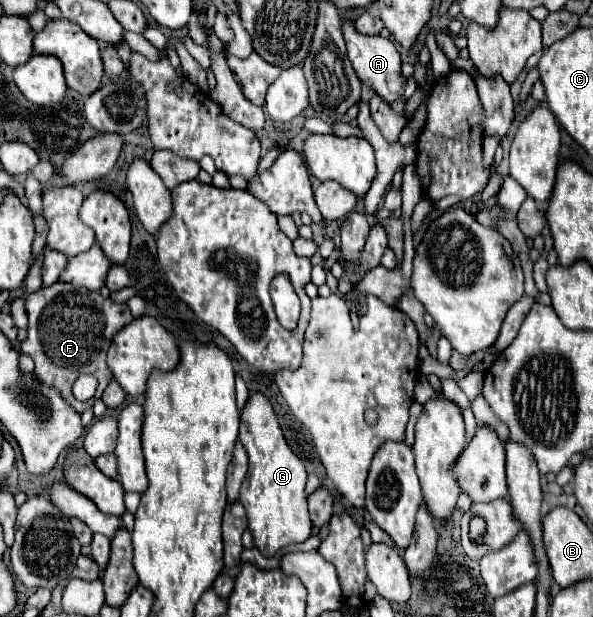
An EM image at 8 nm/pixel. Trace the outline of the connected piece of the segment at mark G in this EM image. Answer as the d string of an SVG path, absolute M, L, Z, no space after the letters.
M251 393L241 409L239 441L249 455L249 471L241 485L239 501L245 507L249 529L263 557L273 557L279 549L301 543L311 535L311 521L305 497L305 465L287 445L273 405L263 393Z

